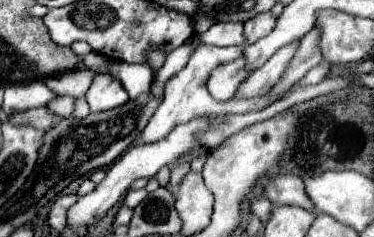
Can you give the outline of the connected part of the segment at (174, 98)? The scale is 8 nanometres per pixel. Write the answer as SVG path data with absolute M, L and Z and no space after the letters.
M200 46L190 62L166 82L166 90L164 90L164 100L158 106L158 110L154 112L154 116L150 118L150 122L146 124L146 128L142 130L142 142L154 142L160 140L162 136L166 136L170 132L170 128L188 122L192 118L204 116L204 114L238 114L238 112L250 112L250 106L238 106L238 104L220 104L214 102L214 98L208 94L206 90L206 80L212 68L216 68L218 64L226 64L232 62L236 58L242 56L242 46L228 46L228 48L218 48L218 46Z

